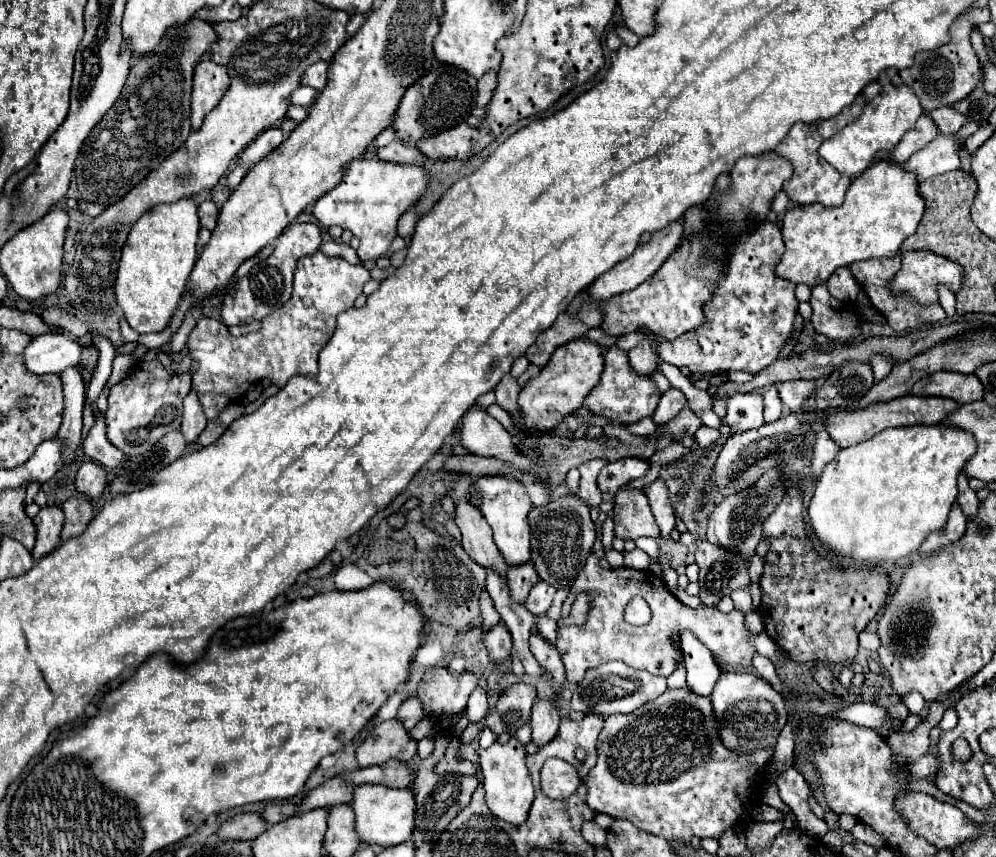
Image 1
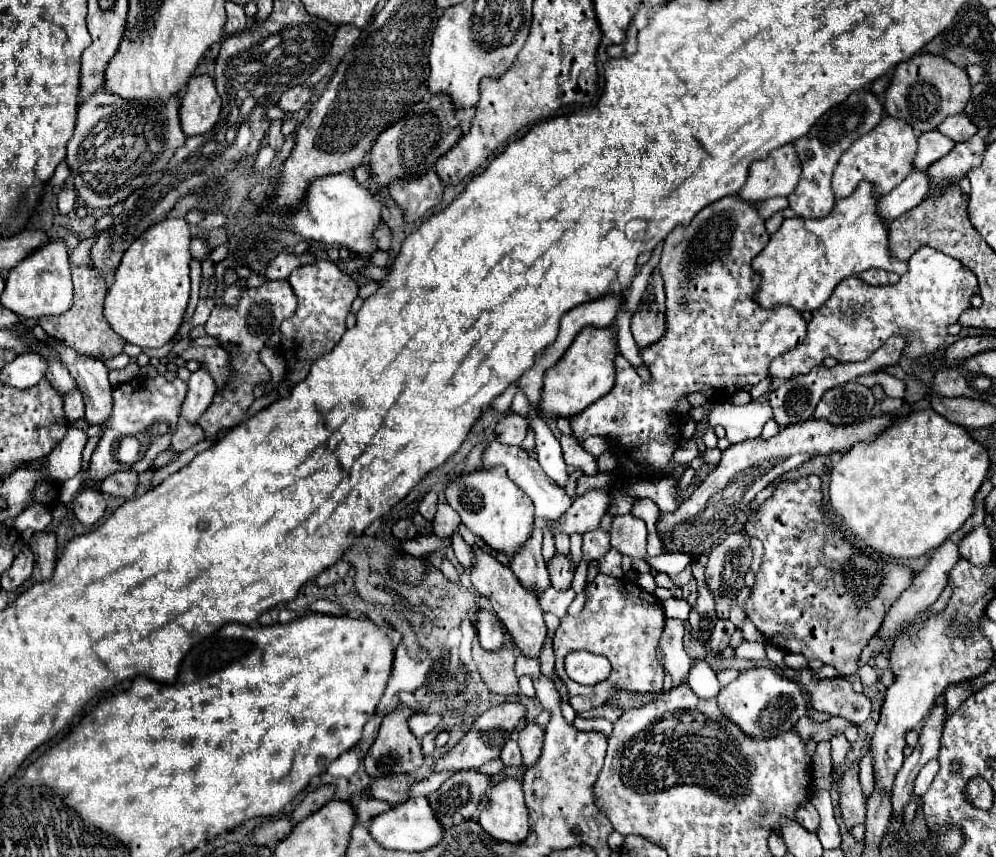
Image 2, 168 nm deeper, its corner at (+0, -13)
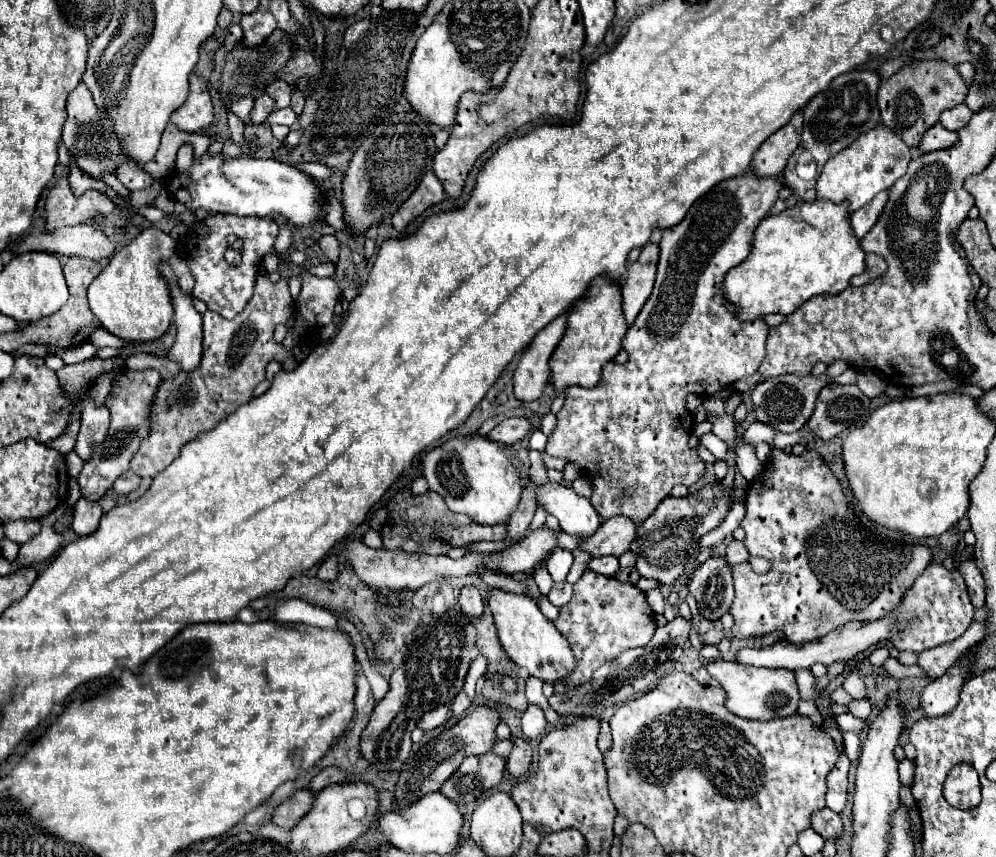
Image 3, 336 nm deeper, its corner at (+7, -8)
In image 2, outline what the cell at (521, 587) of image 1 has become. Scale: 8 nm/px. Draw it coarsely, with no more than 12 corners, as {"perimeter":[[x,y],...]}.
{"perimeter":[[534,527],[510,569],[530,591],[550,585],[542,529]]}

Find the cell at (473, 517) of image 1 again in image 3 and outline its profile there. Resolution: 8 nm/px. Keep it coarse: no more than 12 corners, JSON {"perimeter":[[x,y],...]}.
{"perimeter":[[489,590],[507,656],[543,682],[575,668],[569,642],[525,594]]}

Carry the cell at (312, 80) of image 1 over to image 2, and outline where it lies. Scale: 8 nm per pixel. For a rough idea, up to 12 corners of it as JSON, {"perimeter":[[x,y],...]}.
{"perimeter":[[288,89],[278,107],[296,113],[310,99],[314,89]]}

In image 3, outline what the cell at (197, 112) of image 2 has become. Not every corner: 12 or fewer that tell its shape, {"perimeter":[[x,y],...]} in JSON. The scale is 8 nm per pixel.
{"perimeter":[[189,76],[189,96],[171,114],[183,132],[201,132],[215,120],[209,84]]}

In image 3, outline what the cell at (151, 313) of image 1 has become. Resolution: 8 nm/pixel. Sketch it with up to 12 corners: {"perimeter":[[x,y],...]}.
{"perimeter":[[149,226],[89,286],[105,330],[151,342],[173,302],[175,242]]}

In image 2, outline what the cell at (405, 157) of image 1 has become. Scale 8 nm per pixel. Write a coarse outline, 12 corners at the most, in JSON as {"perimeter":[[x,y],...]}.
{"perimeter":[[430,171],[390,185],[404,221],[418,221],[442,201],[444,185]]}

